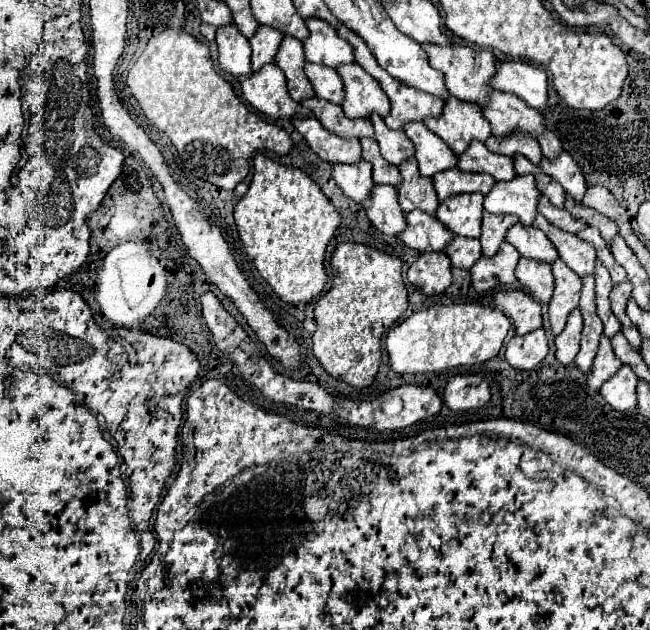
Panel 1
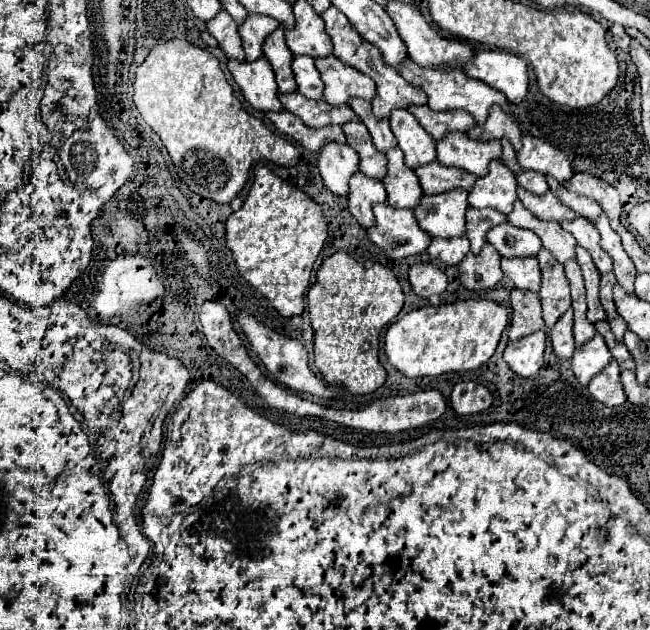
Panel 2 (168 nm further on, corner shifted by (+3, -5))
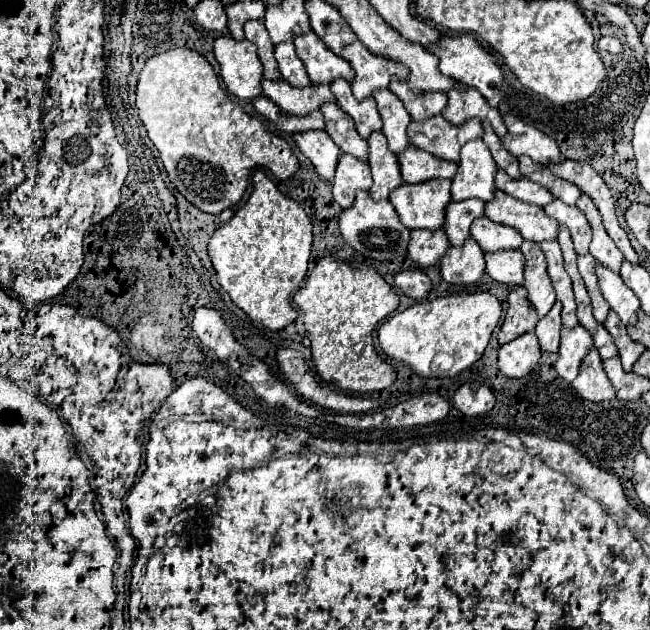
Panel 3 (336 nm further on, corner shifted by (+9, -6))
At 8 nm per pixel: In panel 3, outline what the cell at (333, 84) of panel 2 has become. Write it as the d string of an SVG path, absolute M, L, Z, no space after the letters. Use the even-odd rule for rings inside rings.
M313 31L295 37L293 43L297 49L297 57L303 61L313 83L331 83L337 77L353 81L355 73L351 65L345 59L337 57Z

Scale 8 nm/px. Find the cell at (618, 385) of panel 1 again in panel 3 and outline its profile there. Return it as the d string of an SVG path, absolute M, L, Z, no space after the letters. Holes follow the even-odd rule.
M589 349L589 353L585 355L585 361L581 363L579 375L573 379L571 385L577 389L581 397L595 403L615 399L615 389L603 371L597 349Z

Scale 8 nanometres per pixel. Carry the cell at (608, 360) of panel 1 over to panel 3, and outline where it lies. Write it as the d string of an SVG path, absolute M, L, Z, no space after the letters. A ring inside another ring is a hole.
M573 327L573 329L561 329L561 345L557 351L557 361L555 361L555 371L559 373L561 379L573 381L579 373L579 365L587 351L593 347L591 335L585 327Z

